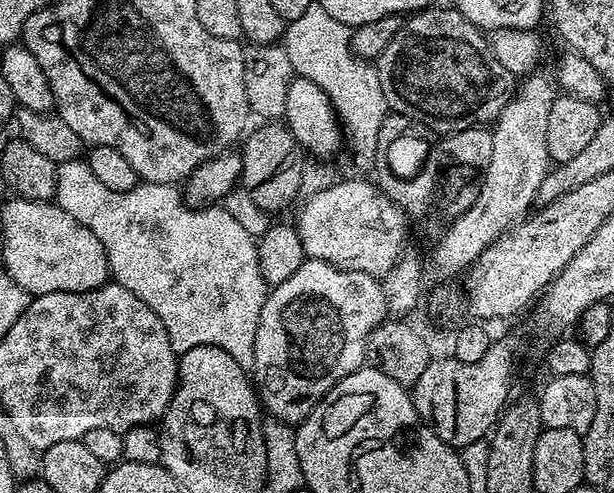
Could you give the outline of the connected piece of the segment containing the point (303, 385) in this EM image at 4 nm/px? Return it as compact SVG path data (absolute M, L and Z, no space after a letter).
M305 258L301 267L295 269L286 281L269 290L268 299L262 305L258 333L254 333L250 375L263 410L283 423L300 424L320 404L322 397L334 389L334 385L341 383L350 373L360 370L369 350L368 336L372 328L384 322L388 314L384 289L377 276L347 271L317 259Z

